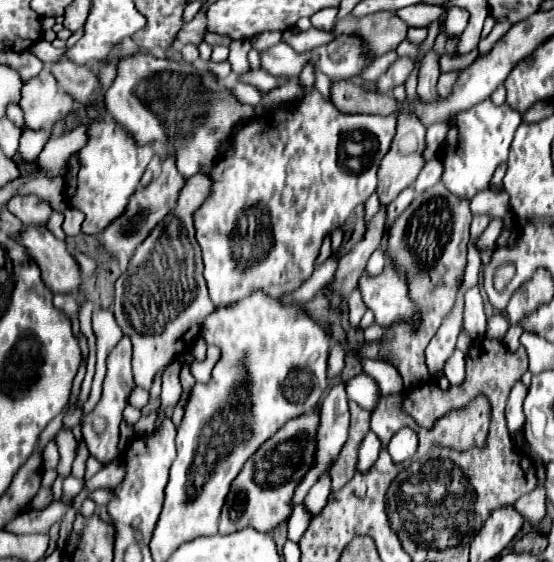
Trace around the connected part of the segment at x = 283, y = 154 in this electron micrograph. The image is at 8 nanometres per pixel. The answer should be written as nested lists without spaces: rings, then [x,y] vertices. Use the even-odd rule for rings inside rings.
[[[312,90],[306,98],[302,98],[292,108],[274,110],[268,116],[252,120],[250,124],[240,128],[234,136],[234,144],[224,154],[224,158],[218,164],[214,164],[210,170],[206,170],[206,174],[212,176],[212,180],[214,180],[214,190],[212,190],[212,196],[206,200],[206,204],[202,204],[200,210],[196,210],[196,214],[194,214],[196,238],[198,238],[200,248],[202,248],[203,274],[210,298],[216,308],[222,308],[222,306],[228,306],[228,304],[232,306],[234,302],[250,296],[252,292],[262,292],[270,298],[278,298],[278,296],[282,296],[286,292],[292,292],[298,286],[302,286],[302,282],[308,280],[310,274],[314,272],[314,260],[318,256],[320,244],[326,238],[326,234],[340,228],[350,218],[354,208],[358,204],[364,204],[370,198],[370,194],[376,190],[376,168],[378,168],[380,158],[384,156],[384,152],[388,152],[388,144],[392,142],[394,134],[396,134],[396,116],[348,116],[348,114],[342,114],[340,110],[336,110],[334,104],[326,102],[318,90]],[[252,212],[254,212],[254,230],[246,230],[244,234],[240,234],[238,232],[240,218],[246,216],[246,214],[252,214]]]

